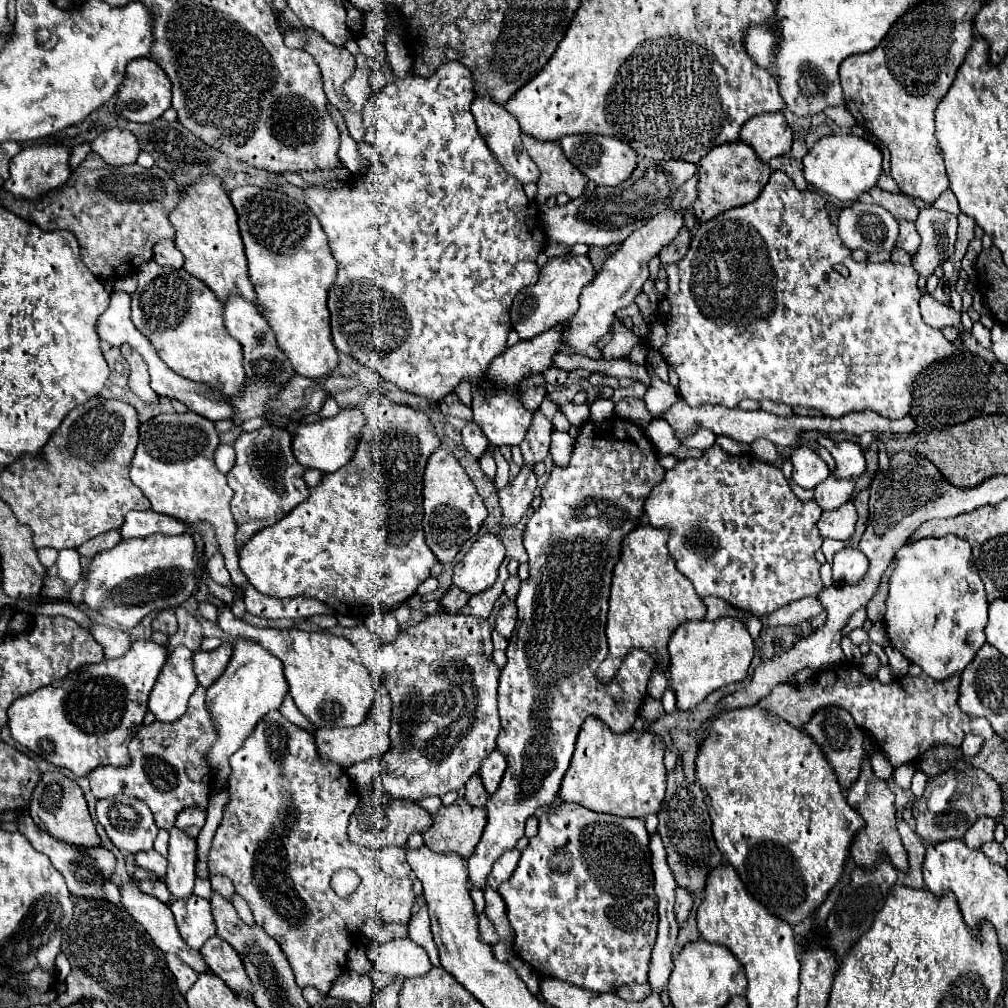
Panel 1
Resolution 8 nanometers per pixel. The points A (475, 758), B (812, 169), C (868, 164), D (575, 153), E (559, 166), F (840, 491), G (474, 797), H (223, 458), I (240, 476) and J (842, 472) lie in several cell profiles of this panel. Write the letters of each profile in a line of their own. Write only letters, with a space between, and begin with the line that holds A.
A
B C
D
E
F
G
H
I
J

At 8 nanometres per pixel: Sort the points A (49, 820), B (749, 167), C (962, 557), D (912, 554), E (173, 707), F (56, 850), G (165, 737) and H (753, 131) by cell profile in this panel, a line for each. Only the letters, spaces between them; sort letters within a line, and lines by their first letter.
A
B
C D
E
F
G
H

